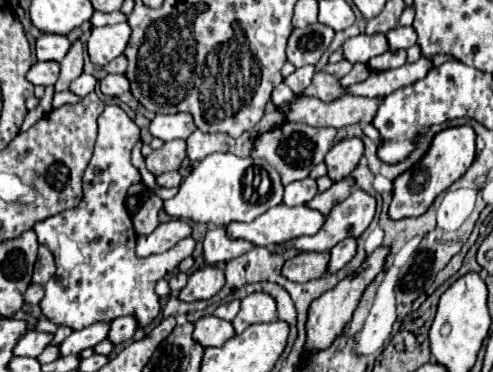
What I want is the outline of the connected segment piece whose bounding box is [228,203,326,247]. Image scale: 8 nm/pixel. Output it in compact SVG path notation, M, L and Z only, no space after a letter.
M282 203L258 215L250 223L230 223L228 235L232 235L234 239L248 239L254 245L270 247L282 245L300 235L314 235L316 231L320 231L324 221L326 217L320 211L310 209L308 205L288 207Z

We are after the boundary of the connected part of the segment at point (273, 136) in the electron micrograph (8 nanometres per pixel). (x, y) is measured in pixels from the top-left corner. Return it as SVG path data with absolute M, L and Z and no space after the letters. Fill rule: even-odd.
M286 121L280 127L266 131L262 135L256 137L254 141L254 149L252 149L252 157L254 159L266 159L268 163L272 163L276 167L276 171L282 177L282 183L288 185L292 181L298 179L306 179L310 175L310 171L324 161L326 151L330 149L330 145L334 143L336 137L336 129L334 127L310 127L306 123L292 123Z

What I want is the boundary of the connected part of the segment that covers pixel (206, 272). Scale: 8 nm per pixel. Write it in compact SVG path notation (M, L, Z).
M206 265L196 269L188 277L188 285L180 291L182 301L196 301L196 299L210 299L214 297L224 285L224 271L216 265Z

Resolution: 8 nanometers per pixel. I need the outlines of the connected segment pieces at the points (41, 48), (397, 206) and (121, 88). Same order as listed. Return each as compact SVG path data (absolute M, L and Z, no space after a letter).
M42 33L36 39L36 57L38 61L60 61L70 49L70 41L64 35Z
M470 125L448 127L436 133L426 155L412 169L404 171L394 179L394 191L392 191L394 197L388 215L392 219L422 215L442 191L446 191L456 179L460 179L468 171L468 167L474 163L474 157L476 157L476 133Z
M106 75L100 81L100 91L110 97L120 97L130 89L130 81L126 75Z

